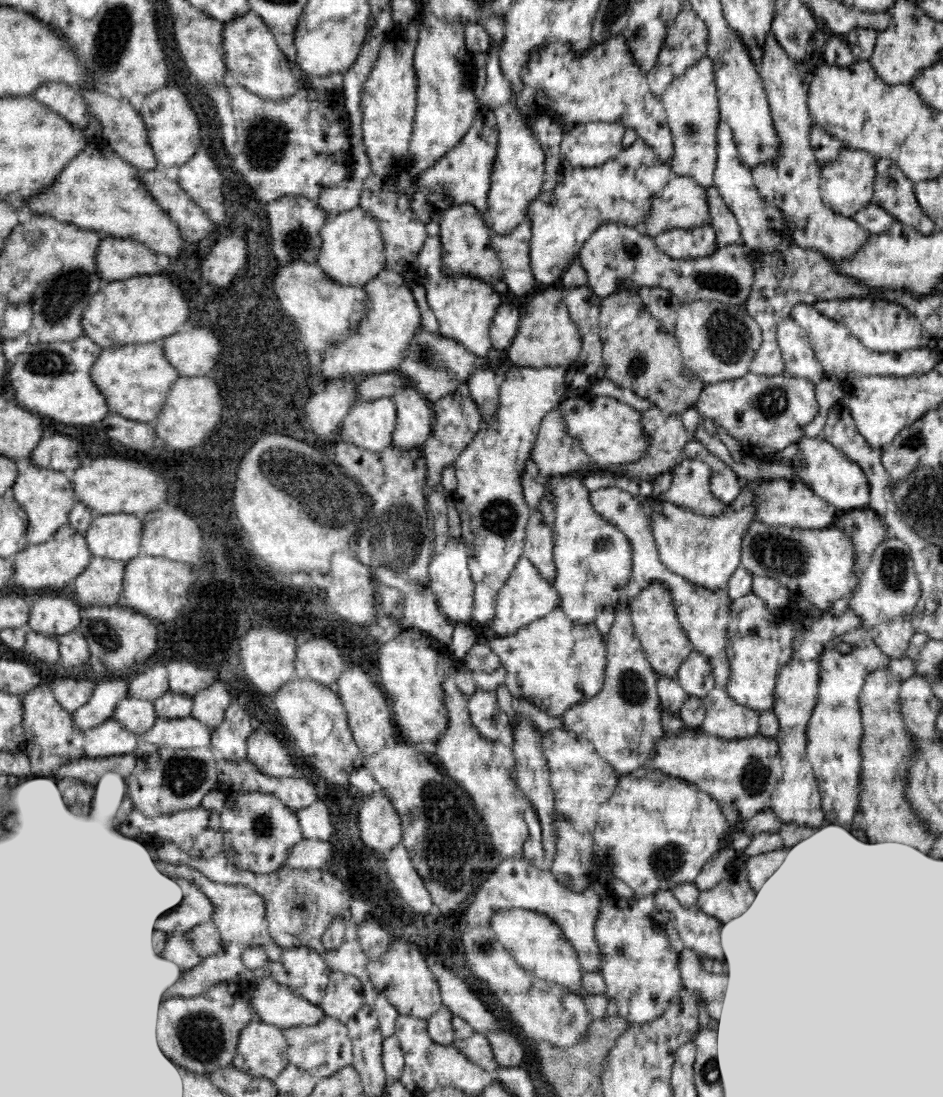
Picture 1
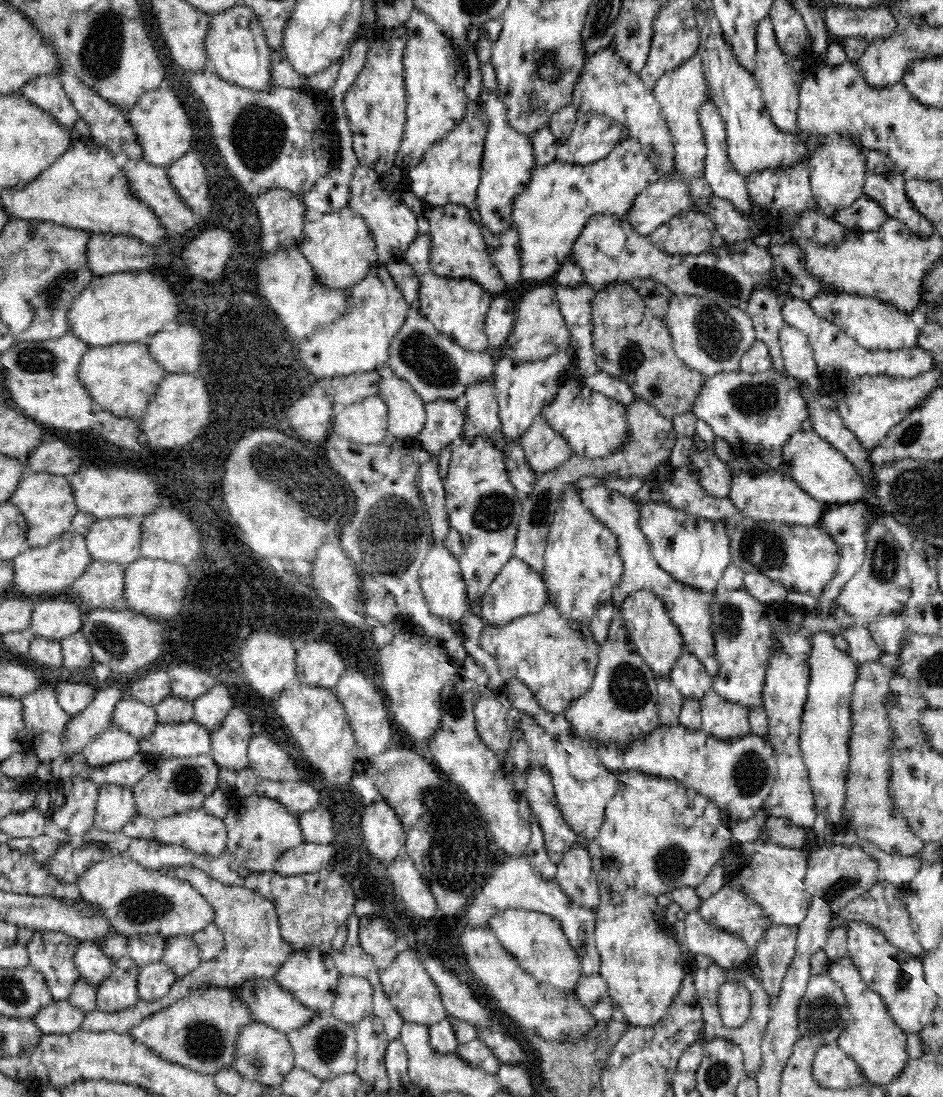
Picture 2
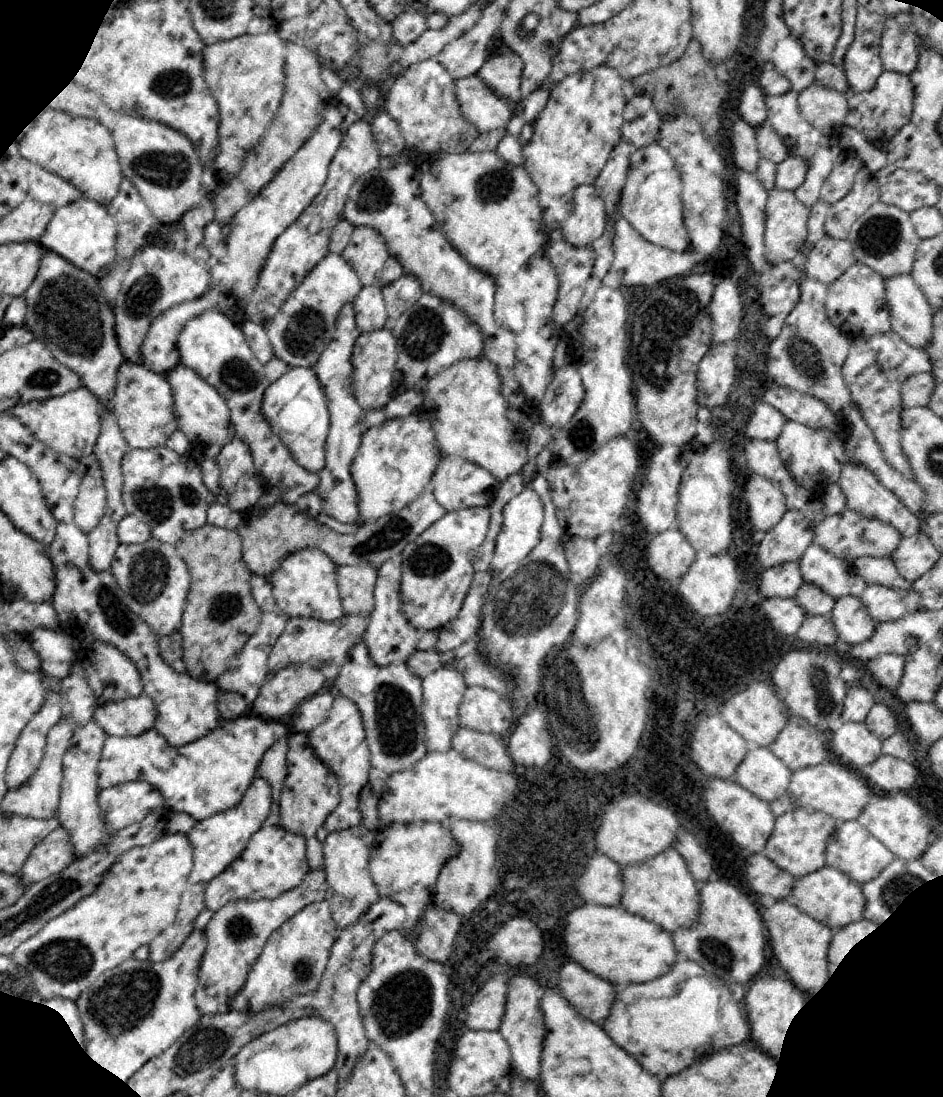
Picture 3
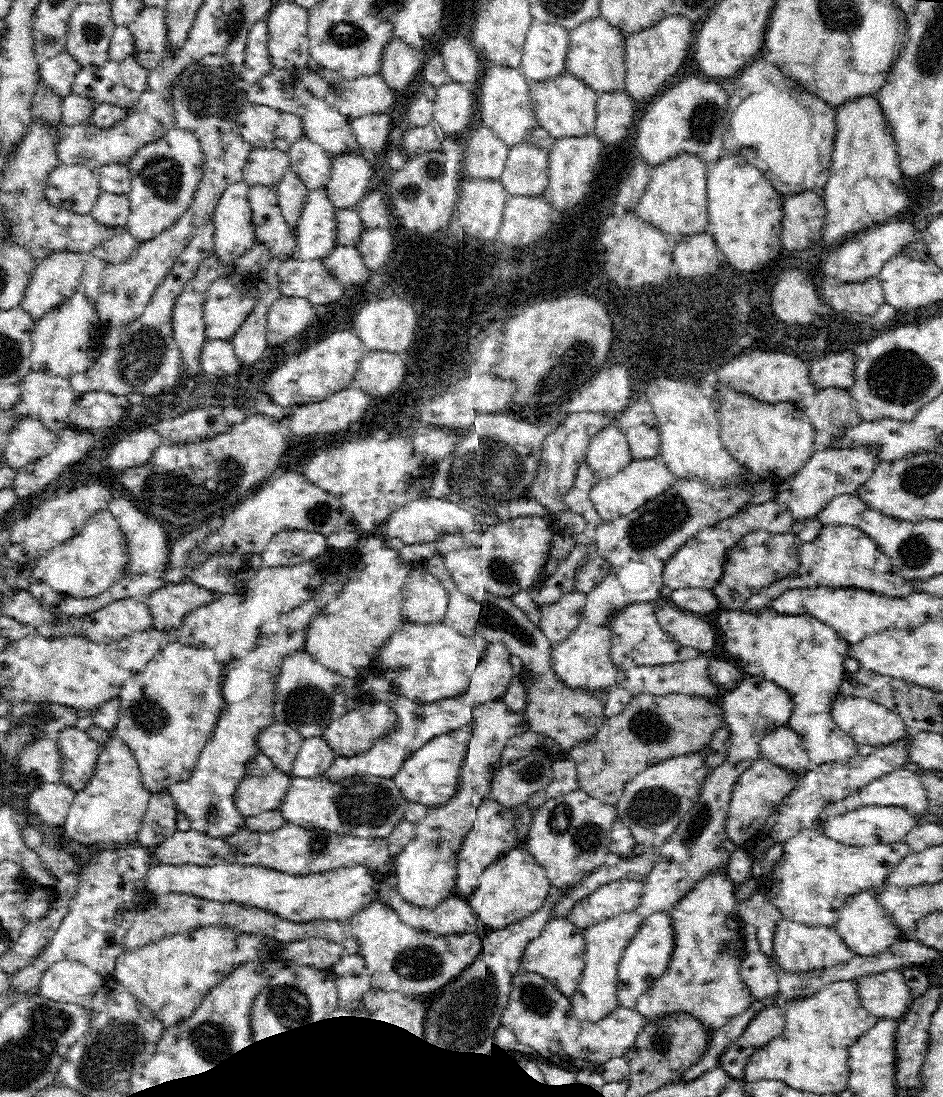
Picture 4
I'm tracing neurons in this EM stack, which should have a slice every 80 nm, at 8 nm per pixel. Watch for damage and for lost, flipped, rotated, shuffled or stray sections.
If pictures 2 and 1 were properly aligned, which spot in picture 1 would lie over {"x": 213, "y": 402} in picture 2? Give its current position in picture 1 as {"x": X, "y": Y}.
{"x": 219, "y": 406}

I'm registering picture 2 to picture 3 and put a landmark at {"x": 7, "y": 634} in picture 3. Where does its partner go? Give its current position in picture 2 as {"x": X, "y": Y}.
{"x": 792, "y": 203}

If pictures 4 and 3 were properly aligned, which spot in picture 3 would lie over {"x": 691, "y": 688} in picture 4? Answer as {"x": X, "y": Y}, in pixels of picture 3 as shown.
{"x": 236, "y": 667}

